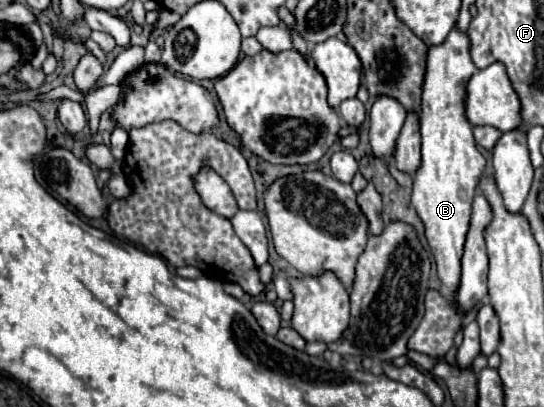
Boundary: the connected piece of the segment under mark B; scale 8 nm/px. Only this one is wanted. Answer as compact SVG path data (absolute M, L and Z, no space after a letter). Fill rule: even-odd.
M453 29L443 45L431 47L421 101L421 167L413 177L411 205L425 225L427 245L435 257L437 277L449 297L457 295L461 281L461 257L471 219L471 203L485 171L485 157L479 153L471 125L465 117L465 85L477 71L469 57L467 33Z

